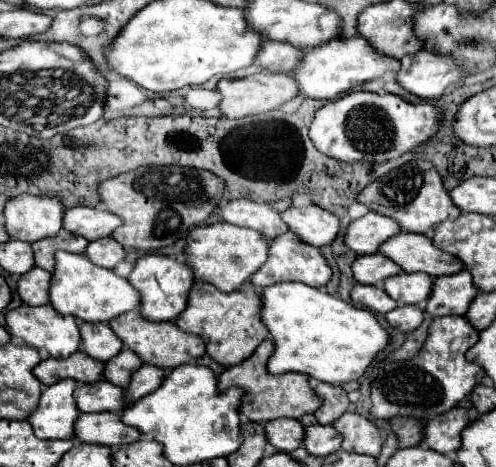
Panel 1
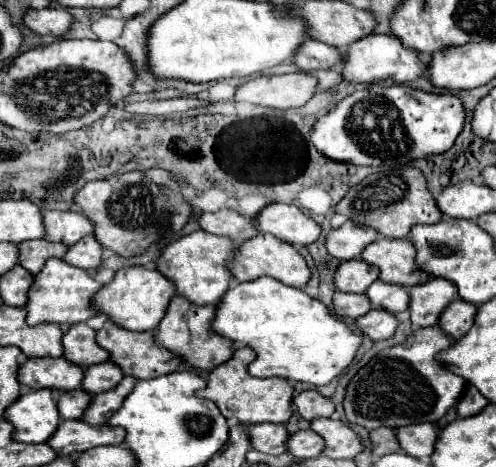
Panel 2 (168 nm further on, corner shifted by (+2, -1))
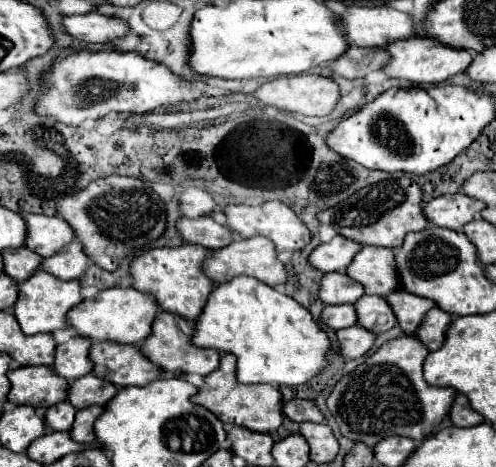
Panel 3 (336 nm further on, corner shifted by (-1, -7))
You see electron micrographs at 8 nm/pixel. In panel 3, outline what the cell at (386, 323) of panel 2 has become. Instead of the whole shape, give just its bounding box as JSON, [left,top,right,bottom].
[337,325,375,359]

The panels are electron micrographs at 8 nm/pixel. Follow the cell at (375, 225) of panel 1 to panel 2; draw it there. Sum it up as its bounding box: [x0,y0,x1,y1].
[326,221,378,261]

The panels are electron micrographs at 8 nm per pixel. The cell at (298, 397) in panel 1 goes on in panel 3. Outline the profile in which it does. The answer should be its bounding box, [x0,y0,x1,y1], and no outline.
[193,353,283,433]

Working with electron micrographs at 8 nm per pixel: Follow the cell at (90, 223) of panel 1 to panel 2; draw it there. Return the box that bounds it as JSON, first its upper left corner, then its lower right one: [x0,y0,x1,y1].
[44,211,94,245]

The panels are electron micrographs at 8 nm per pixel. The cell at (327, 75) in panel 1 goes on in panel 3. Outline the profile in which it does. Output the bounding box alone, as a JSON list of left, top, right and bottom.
[383,37,475,85]

